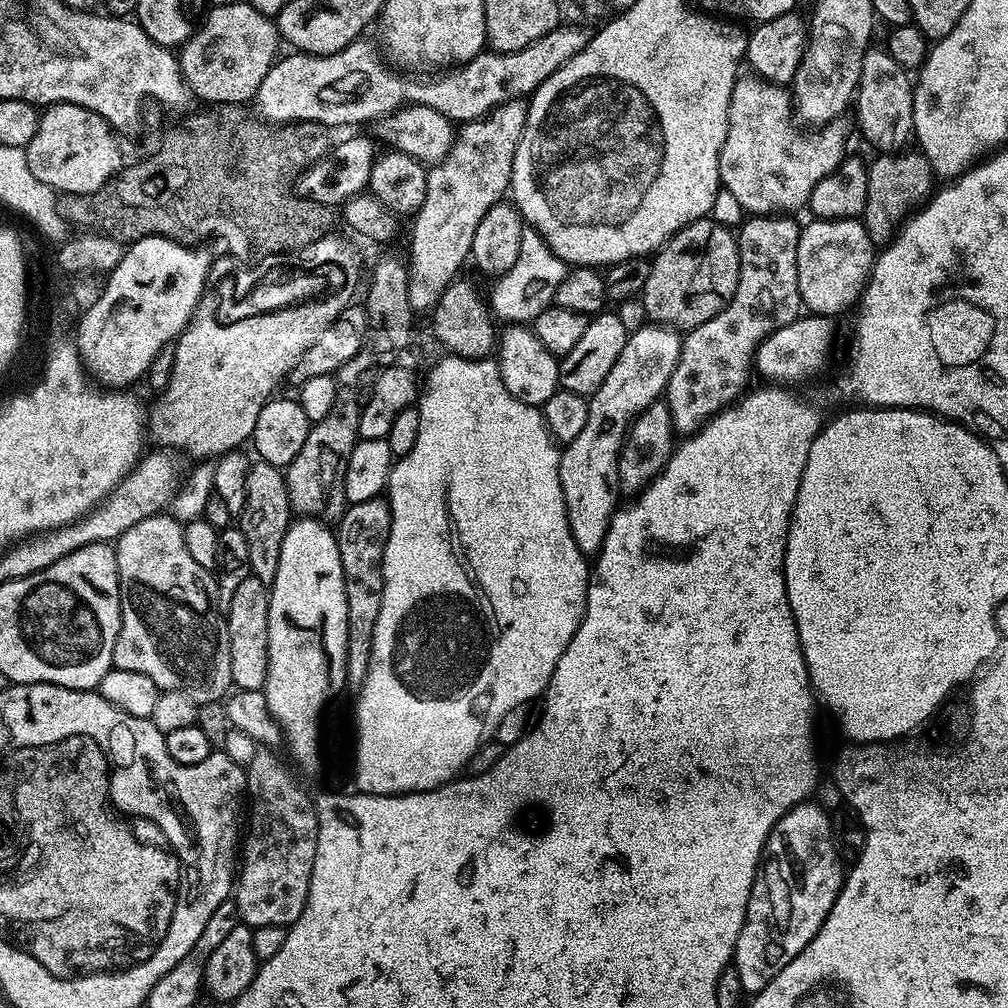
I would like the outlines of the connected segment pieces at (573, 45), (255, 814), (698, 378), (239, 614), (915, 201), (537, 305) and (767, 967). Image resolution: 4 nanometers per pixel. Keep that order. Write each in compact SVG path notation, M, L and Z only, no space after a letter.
M561 22L557 28L550 30L550 34L542 34L538 42L530 42L522 50L513 52L493 52L485 50L479 52L473 60L466 61L465 64L453 67L445 71L437 80L428 80L425 84L419 84L416 80L403 80L399 71L393 70L375 52L364 38L359 38L347 45L344 49L329 56L311 56L303 54L291 54L285 58L277 59L271 70L262 78L262 86L256 92L255 103L260 104L263 119L273 122L278 126L283 126L297 120L309 120L318 126L329 126L328 124L364 124L367 120L377 121L379 118L391 114L396 109L408 104L425 104L438 114L442 114L453 122L467 122L476 120L479 116L484 116L487 112L506 103L507 100L519 100L531 97L554 70L566 66L574 54L578 54L590 42L593 29L583 28L580 24L568 24Z
M268 746L257 747L257 752L249 758L248 764L246 760L246 784L250 789L250 804L252 800L252 821L247 821L246 835L242 840L242 859L238 864L238 875L234 880L234 901L237 908L237 914L239 919L243 923L247 924L249 928L261 928L262 926L278 926L284 928L290 926L295 922L302 914L302 910L308 905L308 891L310 890L310 874L314 870L314 854L316 853L316 847L318 846L318 830L320 829L320 823L316 817L316 805L313 797L307 796L304 793L304 788L298 781L292 777L292 772L275 756L271 751L273 750Z
M785 215L752 216L738 229L740 269L734 298L710 322L683 337L678 366L670 374L666 405L677 433L700 431L725 408L731 408L749 391L756 351L770 334L799 320L802 315L798 290L798 242L801 225Z
M254 575L242 578L234 598L226 605L226 619L230 634L230 674L239 691L261 691L268 669L268 594L269 585Z
M906 150L901 154L880 154L875 158L876 161L868 164L868 193L862 223L866 234L870 234L873 245L883 246L896 237L897 232L904 227L906 221L917 209L928 203L934 192L934 187L932 188L934 177L930 162L919 150Z
M525 226L522 230L522 254L510 271L495 281L492 288L490 308L504 322L531 322L542 310L546 310L556 298L556 291L562 282L566 265L548 248L548 244L534 229Z
M805 802L796 804L785 816L780 817L780 821L772 827L772 832L768 836L768 840L764 843L764 855L760 865L760 871L756 874L756 881L752 884L750 890L750 898L746 906L746 918L742 930L738 934L738 942L736 943L736 954L734 957L734 967L738 970L738 978L742 978L742 986L745 993L755 994L761 992L766 985L770 983L774 977L780 973L782 966L786 966L798 954L802 954L802 950L814 938L814 934L818 934L818 930L822 926L822 922L826 922L826 914L830 914L830 910L834 906L834 902L840 893L840 887L844 885L846 875L846 864L840 861L840 852L836 849L836 840L832 837L832 820L813 802Z

